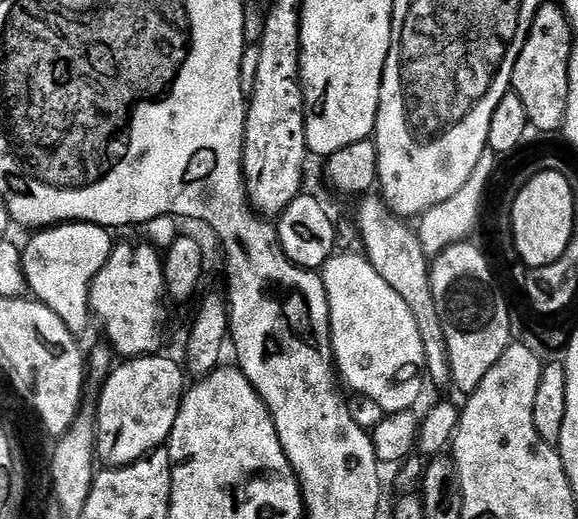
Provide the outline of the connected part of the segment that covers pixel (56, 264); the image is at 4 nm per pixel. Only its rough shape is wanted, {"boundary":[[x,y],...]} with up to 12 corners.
{"boundary":[[63,222],[21,249],[26,287],[79,338],[111,233]]}

